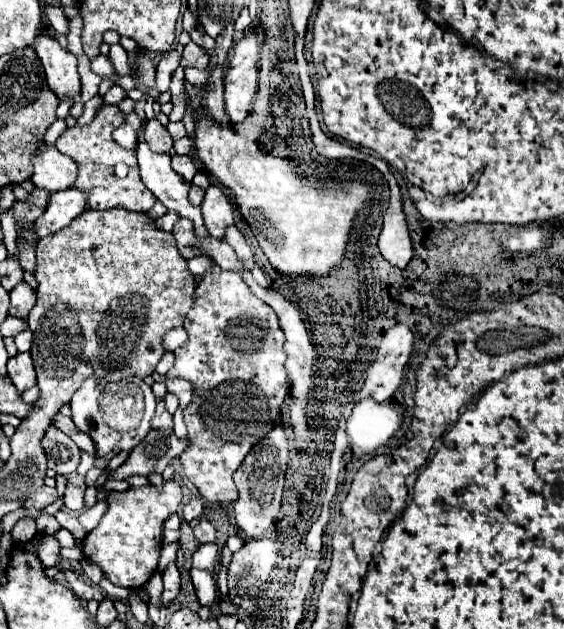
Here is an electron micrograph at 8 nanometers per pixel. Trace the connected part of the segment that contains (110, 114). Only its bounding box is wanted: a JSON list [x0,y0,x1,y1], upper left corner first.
[55,105,157,211]

